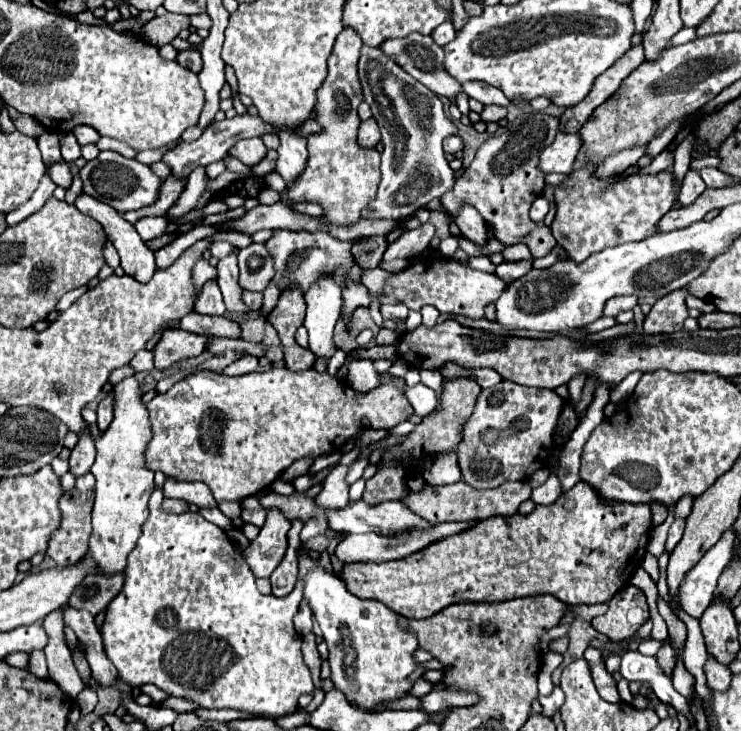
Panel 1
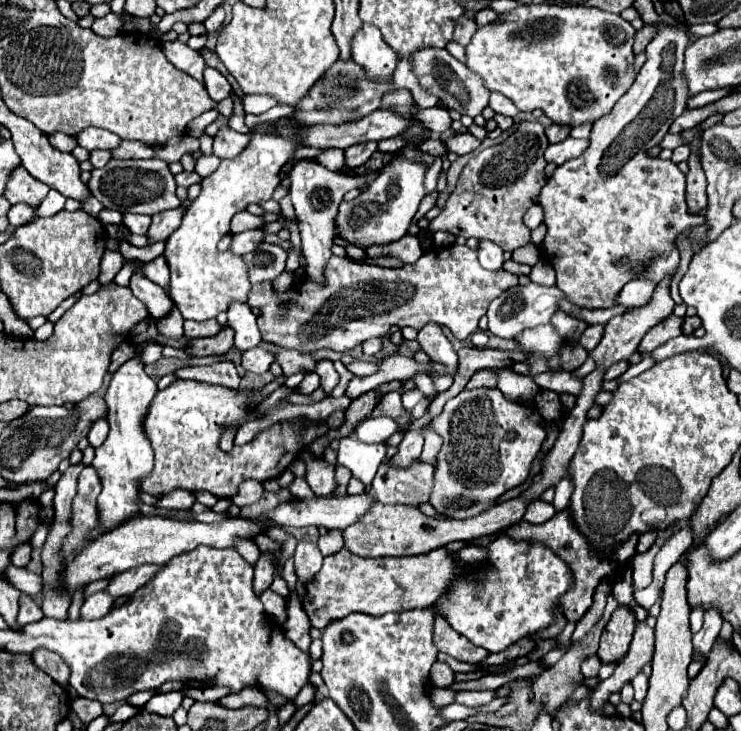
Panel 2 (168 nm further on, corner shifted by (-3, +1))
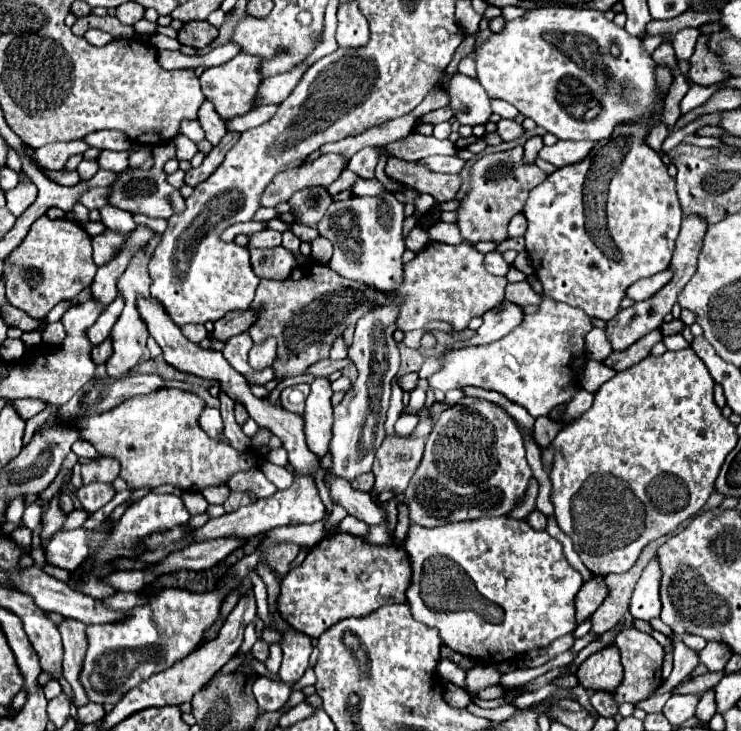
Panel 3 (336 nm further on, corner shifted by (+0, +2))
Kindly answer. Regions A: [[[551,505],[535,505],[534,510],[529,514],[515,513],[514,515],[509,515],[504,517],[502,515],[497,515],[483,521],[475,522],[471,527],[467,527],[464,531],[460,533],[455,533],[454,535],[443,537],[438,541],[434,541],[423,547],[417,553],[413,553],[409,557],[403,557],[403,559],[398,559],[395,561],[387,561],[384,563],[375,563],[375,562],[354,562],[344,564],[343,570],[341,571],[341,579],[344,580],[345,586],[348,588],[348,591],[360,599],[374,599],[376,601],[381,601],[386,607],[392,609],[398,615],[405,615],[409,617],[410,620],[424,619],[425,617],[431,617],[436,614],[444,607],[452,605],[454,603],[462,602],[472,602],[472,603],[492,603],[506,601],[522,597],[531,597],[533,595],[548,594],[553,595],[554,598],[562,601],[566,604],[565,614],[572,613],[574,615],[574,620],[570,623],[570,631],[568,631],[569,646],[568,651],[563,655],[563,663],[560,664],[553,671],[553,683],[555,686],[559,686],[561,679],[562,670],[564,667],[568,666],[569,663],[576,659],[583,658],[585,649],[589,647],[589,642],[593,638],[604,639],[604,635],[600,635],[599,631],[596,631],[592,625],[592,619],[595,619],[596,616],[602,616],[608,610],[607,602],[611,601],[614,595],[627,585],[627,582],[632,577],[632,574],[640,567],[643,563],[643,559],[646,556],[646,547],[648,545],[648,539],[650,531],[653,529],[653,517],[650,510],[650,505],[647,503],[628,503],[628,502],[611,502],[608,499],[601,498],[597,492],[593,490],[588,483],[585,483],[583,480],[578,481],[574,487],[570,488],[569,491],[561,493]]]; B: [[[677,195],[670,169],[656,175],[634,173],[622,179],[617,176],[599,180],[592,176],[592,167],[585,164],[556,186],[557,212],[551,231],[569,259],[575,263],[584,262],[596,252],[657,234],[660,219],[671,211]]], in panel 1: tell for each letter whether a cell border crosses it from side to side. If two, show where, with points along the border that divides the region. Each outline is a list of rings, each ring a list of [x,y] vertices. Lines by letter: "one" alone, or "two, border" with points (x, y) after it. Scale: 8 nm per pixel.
A: two, border (606, 604), (578, 603), (566, 605)
B: one

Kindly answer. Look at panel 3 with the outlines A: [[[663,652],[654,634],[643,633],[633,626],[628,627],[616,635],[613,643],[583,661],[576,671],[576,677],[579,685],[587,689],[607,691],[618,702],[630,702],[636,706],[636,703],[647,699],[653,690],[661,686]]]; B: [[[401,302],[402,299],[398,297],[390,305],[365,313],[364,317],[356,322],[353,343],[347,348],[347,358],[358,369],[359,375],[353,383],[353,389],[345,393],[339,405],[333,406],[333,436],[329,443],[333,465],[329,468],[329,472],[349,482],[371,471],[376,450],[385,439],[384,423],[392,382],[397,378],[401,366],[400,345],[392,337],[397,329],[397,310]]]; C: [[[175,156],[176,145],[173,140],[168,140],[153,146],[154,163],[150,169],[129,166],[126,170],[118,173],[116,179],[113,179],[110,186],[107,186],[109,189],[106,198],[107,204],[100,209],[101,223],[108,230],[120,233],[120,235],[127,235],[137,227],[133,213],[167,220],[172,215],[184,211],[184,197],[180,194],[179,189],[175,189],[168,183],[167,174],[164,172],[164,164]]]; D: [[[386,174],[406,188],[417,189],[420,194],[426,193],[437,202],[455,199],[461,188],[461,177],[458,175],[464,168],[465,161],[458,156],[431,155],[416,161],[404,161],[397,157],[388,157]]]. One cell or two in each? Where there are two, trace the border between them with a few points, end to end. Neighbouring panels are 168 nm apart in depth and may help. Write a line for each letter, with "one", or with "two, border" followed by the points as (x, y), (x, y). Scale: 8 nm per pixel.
A: two, border (612, 643), (620, 653), (622, 668), (622, 677), (613, 689), (612, 694)
B: one
C: two, border (107, 204), (109, 203), (132, 213)
D: two, border (419, 162), (437, 172), (457, 174)

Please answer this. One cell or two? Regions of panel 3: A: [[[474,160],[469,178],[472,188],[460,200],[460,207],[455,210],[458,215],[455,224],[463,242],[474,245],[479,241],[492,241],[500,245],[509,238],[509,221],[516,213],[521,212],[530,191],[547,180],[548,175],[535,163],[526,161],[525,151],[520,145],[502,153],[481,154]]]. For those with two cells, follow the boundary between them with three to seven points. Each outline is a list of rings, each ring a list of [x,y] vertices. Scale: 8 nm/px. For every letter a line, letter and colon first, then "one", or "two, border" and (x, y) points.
A: one

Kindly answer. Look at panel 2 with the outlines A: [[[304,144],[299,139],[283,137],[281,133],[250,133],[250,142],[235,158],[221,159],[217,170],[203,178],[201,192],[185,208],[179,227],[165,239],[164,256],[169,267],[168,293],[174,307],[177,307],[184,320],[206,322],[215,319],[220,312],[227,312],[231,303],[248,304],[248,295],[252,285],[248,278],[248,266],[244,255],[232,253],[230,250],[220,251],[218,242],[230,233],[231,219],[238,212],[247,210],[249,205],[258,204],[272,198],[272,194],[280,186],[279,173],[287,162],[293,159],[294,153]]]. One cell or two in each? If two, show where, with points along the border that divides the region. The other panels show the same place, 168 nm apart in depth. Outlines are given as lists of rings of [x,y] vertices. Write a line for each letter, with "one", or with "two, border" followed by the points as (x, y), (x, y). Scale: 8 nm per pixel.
A: one

